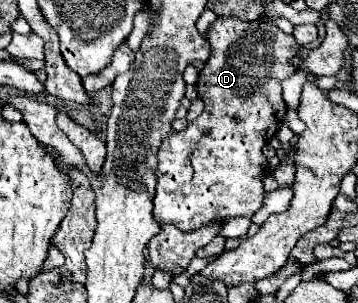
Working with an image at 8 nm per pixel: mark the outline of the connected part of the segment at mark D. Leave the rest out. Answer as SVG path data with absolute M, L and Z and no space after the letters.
M233 16L217 18L207 30L207 42L211 46L211 56L197 80L197 92L205 102L205 110L183 132L171 132L171 136L163 138L157 152L153 216L159 220L159 224L175 224L185 232L201 228L217 218L253 216L261 208L265 194L261 172L267 164L261 148L271 140L271 136L275 136L277 126L287 112L281 82L295 74L291 60L301 52L297 40L281 32L273 22L245 22Z

